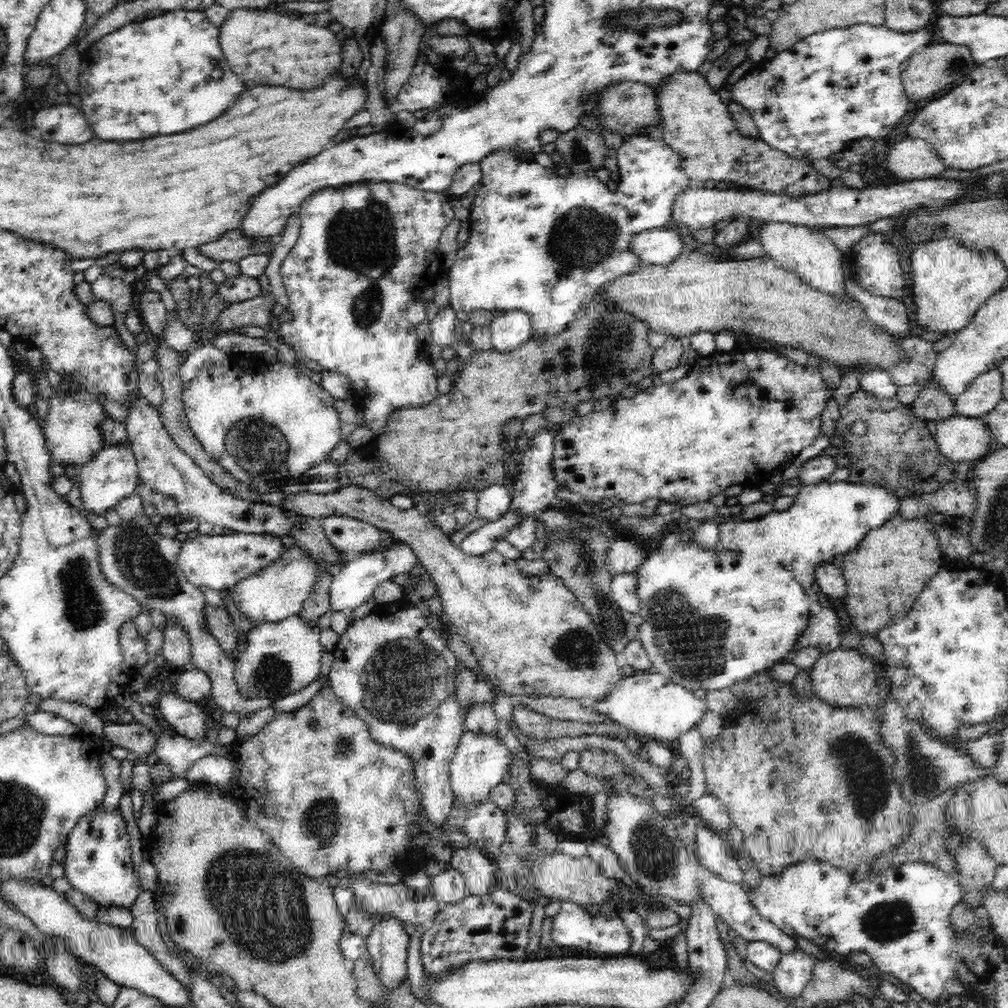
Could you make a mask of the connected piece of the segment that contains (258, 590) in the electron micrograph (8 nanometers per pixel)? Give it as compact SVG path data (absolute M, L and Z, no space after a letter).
M297 545L283 550L283 556L270 567L263 571L256 572L254 576L236 584L228 590L228 595L232 597L232 602L236 604L242 615L255 623L280 622L292 615L298 615L308 598L312 584L316 582L321 568L310 555L303 554L302 549Z

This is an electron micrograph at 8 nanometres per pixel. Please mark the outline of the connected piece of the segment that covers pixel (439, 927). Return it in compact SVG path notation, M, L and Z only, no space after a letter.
M495 887L486 894L480 896L469 894L457 904L443 906L430 928L421 937L423 972L434 978L466 962L528 958L526 946L533 910L531 902L513 892Z

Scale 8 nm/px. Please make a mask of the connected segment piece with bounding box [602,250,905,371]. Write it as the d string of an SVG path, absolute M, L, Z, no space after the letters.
M686 250L670 264L641 263L632 272L606 282L602 288L602 298L616 302L617 308L614 310L628 311L630 316L644 322L650 331L664 329L669 337L674 338L689 338L696 332L745 332L750 338L759 337L806 351L809 355L830 360L840 368L860 371L888 371L905 356L900 348L900 337L890 335L880 325L868 321L864 308L852 296L844 293L839 298L837 294L821 292L768 256L714 260L710 253Z

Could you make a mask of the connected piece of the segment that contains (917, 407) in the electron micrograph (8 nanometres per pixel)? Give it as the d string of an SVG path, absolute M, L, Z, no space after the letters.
M931 376L921 385L919 395L911 403L911 407L915 416L926 423L930 420L936 420L938 423L955 415L955 401L950 398L949 392L945 392L937 382L931 380Z

